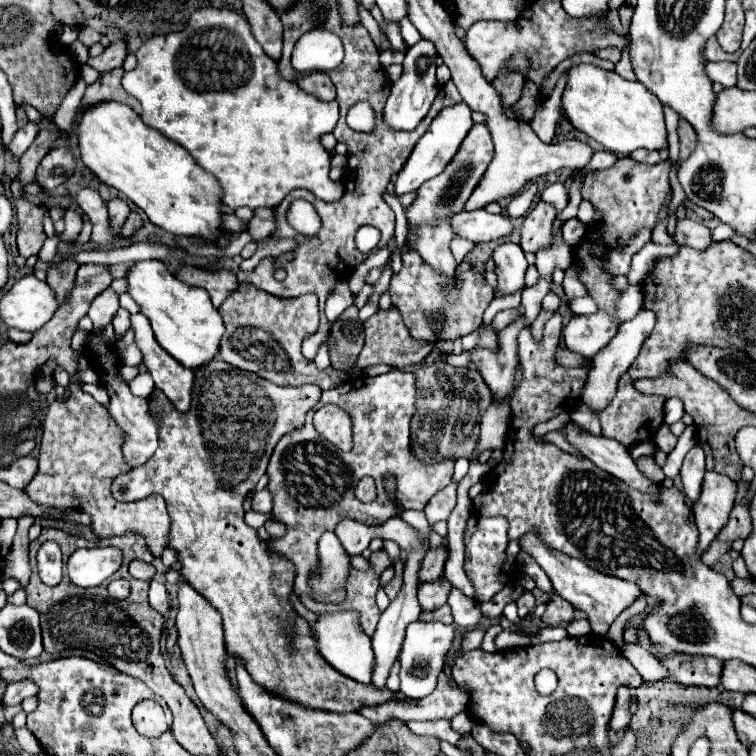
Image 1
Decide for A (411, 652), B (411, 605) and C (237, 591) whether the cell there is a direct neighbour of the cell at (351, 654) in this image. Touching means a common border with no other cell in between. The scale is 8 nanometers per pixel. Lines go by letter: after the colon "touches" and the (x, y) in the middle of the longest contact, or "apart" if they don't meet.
A: apart
B: touches (375, 659)
C: touches (331, 665)

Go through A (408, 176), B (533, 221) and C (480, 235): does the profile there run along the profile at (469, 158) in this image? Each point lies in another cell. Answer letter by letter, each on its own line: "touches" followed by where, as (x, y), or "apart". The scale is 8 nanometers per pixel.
A: touches (450, 160)
B: apart
C: touches (450, 222)

